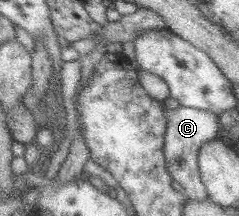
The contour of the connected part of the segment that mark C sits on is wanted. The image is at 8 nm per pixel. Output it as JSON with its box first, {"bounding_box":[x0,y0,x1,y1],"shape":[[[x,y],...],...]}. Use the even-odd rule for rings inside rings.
{"bounding_box":[162,102,223,200],"shape":[[[162,102],[162,109],[167,117],[167,132],[164,135],[164,147],[162,148],[167,172],[171,175],[172,180],[181,184],[182,191],[187,199],[203,200],[208,194],[200,175],[198,154],[203,143],[223,136],[219,115],[208,110],[181,105],[178,108],[171,109],[164,102]]]}

